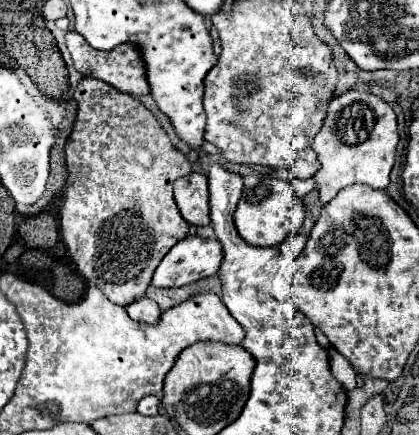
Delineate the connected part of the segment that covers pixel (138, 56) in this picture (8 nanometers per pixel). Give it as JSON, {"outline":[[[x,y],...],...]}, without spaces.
{"outline":[[[70,31],[66,35],[66,45],[68,45],[68,51],[72,55],[74,67],[80,73],[84,73],[84,77],[102,79],[108,85],[116,87],[118,91],[128,93],[128,95],[136,95],[136,97],[150,93],[150,83],[148,83],[148,77],[146,77],[146,63],[142,59],[142,51],[140,51],[138,45],[134,45],[134,43],[122,43],[120,47],[116,47],[116,49],[112,49],[108,53],[106,51],[96,51],[76,31]]]}

